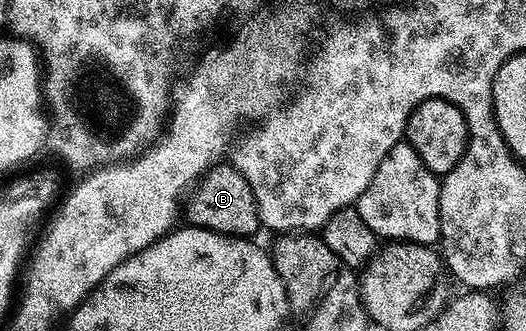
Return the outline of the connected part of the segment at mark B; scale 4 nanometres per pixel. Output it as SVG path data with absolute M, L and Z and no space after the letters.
M233 163L213 164L189 189L184 200L184 220L191 228L212 230L225 236L253 237L253 232L260 228L260 221L256 198L252 194L252 186L248 186L248 178L244 178L244 174L240 174Z

